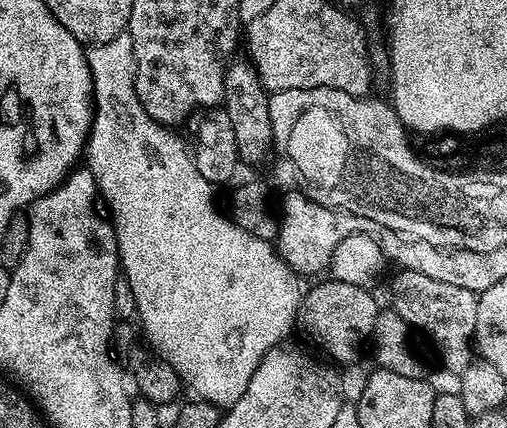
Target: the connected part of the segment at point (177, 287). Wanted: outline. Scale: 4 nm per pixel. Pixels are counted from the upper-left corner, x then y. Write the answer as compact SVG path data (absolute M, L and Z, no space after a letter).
M128 33L111 37L111 41L106 43L92 44L88 48L87 54L91 77L93 78L93 106L95 110L93 112L93 128L89 131L89 142L83 155L86 160L89 158L87 170L95 177L98 196L103 200L103 203L105 199L106 205L109 206L110 212L108 211L108 214L111 216L111 222L115 229L119 259L161 259L161 288L155 292L155 299L157 299L156 354L177 370L177 374L181 376L182 384L188 390L190 387L196 398L205 399L209 403L216 404L219 408L228 409L232 407L235 401L239 401L239 397L243 397L255 369L259 369L259 365L267 352L272 347L278 346L279 341L284 340L281 338L298 322L303 298L302 276L298 275L296 271L292 271L281 260L276 246L270 240L251 237L251 233L239 229L239 225L235 225L222 208L221 211L217 208L217 199L213 196L214 184L209 183L207 177L203 177L203 173L199 173L199 169L195 169L192 154L188 150L185 152L184 145L173 136L176 134L170 128L156 123L147 113L147 109L143 109L133 84L133 74L137 66L133 56L131 37Z

